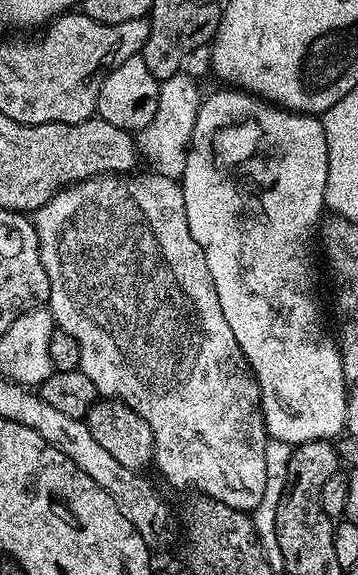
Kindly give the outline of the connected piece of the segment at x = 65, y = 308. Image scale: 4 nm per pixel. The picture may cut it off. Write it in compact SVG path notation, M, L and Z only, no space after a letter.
M134 173L129 177L123 177L121 175L97 175L94 179L85 179L83 183L76 183L73 187L62 188L43 207L39 207L37 211L33 212L32 222L38 234L40 261L44 261L44 269L48 273L48 281L50 282L48 310L54 318L57 330L68 333L68 337L72 337L76 341L76 345L80 345L80 369L84 373L84 377L88 377L88 381L92 381L92 385L96 385L99 396L109 397L111 400L125 403L137 415L144 417L144 421L148 421L148 429L152 429L152 437L154 438L153 466L155 468L158 467L159 473L168 482L176 487L195 487L198 490L195 492L201 493L205 498L220 501L237 511L253 512L254 507L260 505L260 497L264 497L264 481L268 481L268 467L264 465L264 449L266 448L268 436L266 432L266 418L262 415L262 394L260 393L258 378L254 375L254 370L250 368L249 361L244 357L244 353L240 349L236 337L232 337L232 329L228 325L228 320L224 317L224 309L220 309L220 297L216 297L216 285L212 285L212 273L208 273L208 261L204 257L200 245L196 245L196 237L192 237L192 229L188 229L188 213L184 213L184 193L182 192L181 186L175 180L157 173L149 173L150 175L138 174Z

